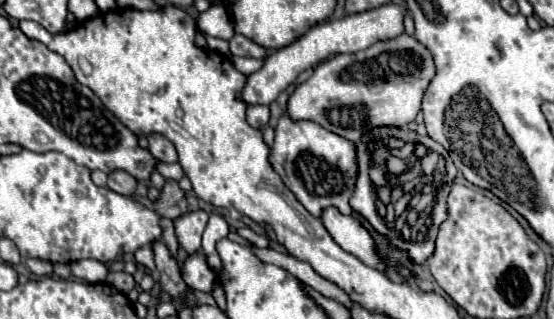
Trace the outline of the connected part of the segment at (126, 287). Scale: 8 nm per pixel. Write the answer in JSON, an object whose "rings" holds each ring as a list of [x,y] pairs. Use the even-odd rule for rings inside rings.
{"rings":[[[109,272],[107,284],[113,286],[113,288],[117,288],[117,290],[123,292],[123,294],[127,294],[129,290],[135,288],[135,280],[133,280],[133,276],[127,274],[127,272]]]}

